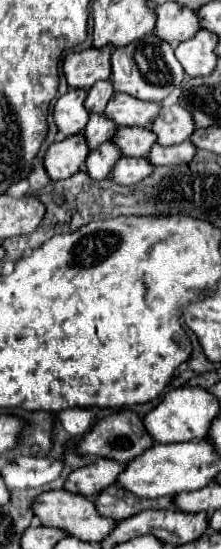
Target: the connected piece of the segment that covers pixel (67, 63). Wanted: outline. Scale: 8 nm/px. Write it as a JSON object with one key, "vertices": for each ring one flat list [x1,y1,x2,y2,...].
{"vertices":[[103,46,67,54,63,60,63,72,69,86,89,90,97,80,109,78,109,58,113,50,113,46]]}

